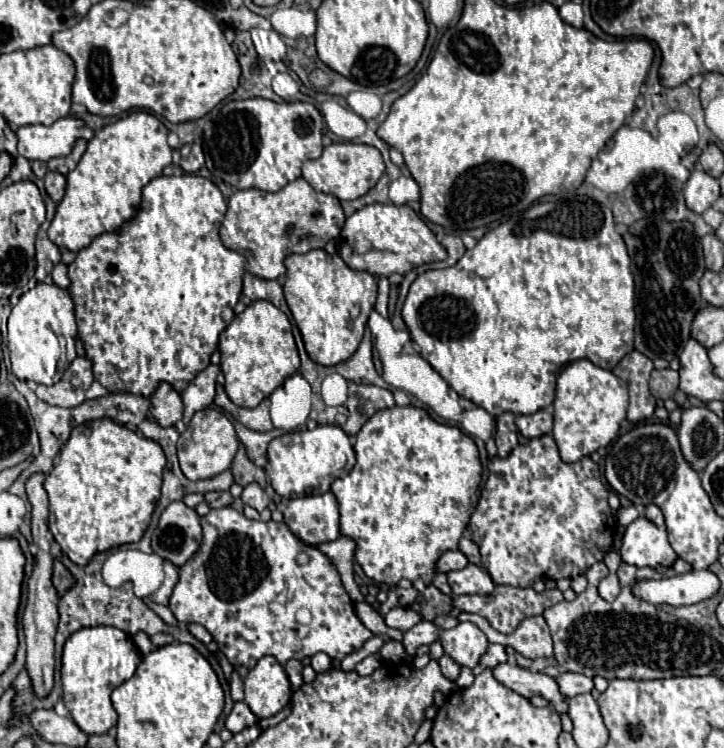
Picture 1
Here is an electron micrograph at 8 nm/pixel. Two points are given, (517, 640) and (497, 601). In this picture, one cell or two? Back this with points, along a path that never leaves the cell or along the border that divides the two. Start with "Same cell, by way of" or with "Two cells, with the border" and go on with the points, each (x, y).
Two cells, with the border (463, 612), (474, 613), (484, 617), (493, 626), (493, 629), (503, 633), (503, 635), (514, 633), (525, 619), (543, 616)

